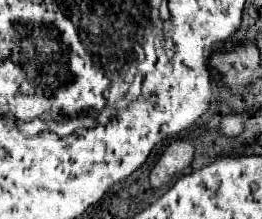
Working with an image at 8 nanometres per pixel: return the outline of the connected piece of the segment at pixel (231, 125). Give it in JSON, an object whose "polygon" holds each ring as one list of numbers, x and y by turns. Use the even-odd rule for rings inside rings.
{"polygon":[[237,114,225,116,225,118,222,119,220,126,221,131,225,136,239,136,244,130,242,118]]}

